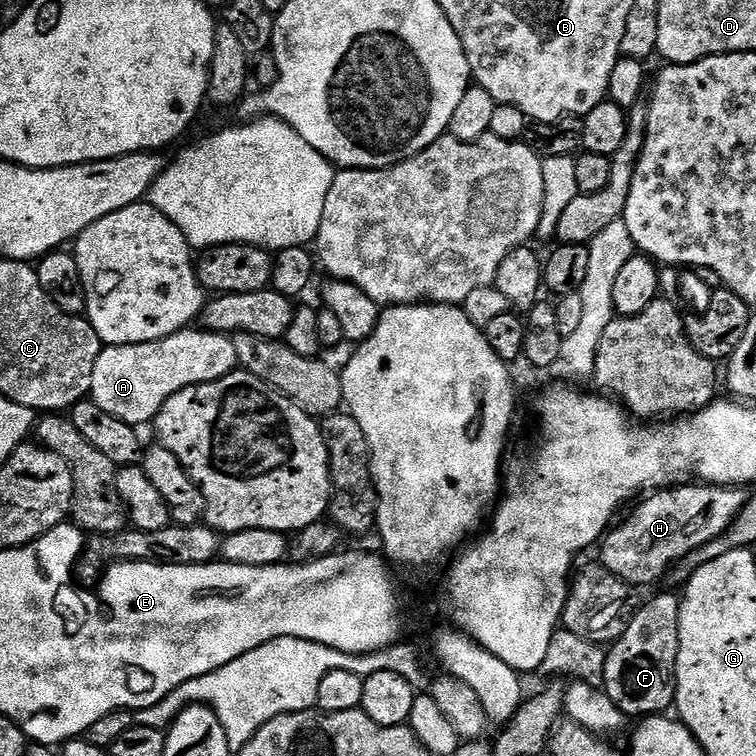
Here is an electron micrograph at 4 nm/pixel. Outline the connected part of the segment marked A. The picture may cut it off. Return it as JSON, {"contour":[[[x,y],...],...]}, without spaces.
{"contour":[[[192,331],[175,332],[154,342],[101,347],[98,354],[98,362],[94,362],[91,400],[98,406],[102,406],[102,410],[106,410],[106,414],[114,414],[114,418],[118,418],[127,424],[141,426],[140,424],[146,423],[147,420],[148,423],[155,421],[156,415],[162,410],[162,406],[170,398],[174,398],[174,394],[178,394],[195,384],[214,382],[218,378],[228,376],[237,371],[236,349],[238,344],[237,341],[232,341],[235,339],[219,332]]]}

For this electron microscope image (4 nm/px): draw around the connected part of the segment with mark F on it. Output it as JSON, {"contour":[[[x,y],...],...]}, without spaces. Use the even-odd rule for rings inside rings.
{"contour":[[[664,592],[653,600],[639,605],[630,626],[622,634],[622,638],[607,649],[605,658],[605,678],[603,691],[623,710],[625,717],[647,718],[667,713],[673,707],[676,698],[676,663],[678,662],[678,646],[680,645],[680,601],[679,595],[671,596]]]}

